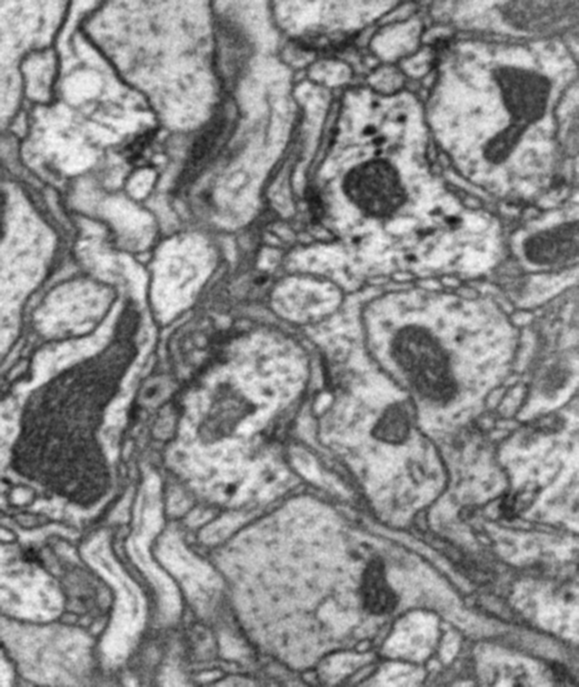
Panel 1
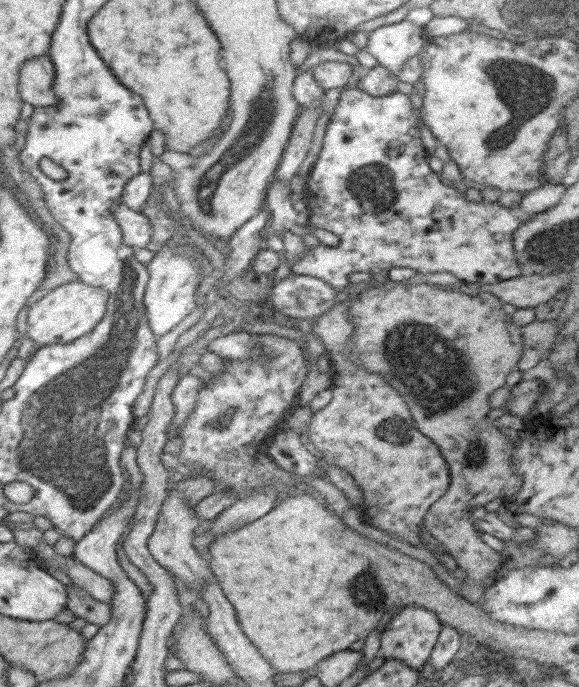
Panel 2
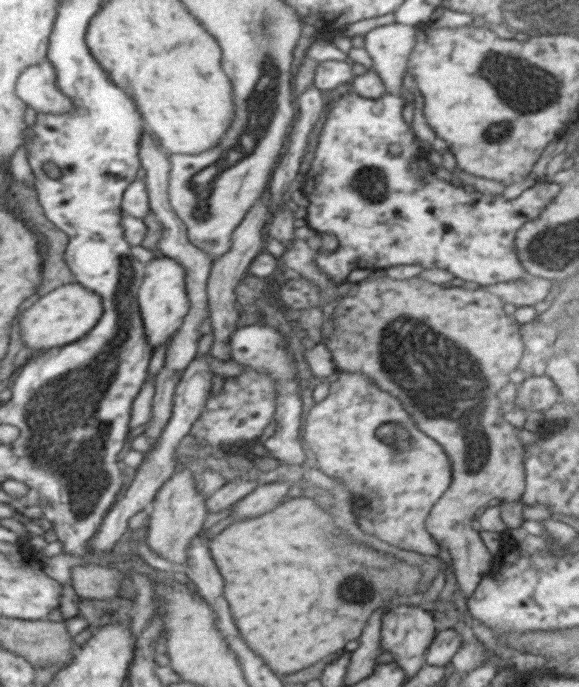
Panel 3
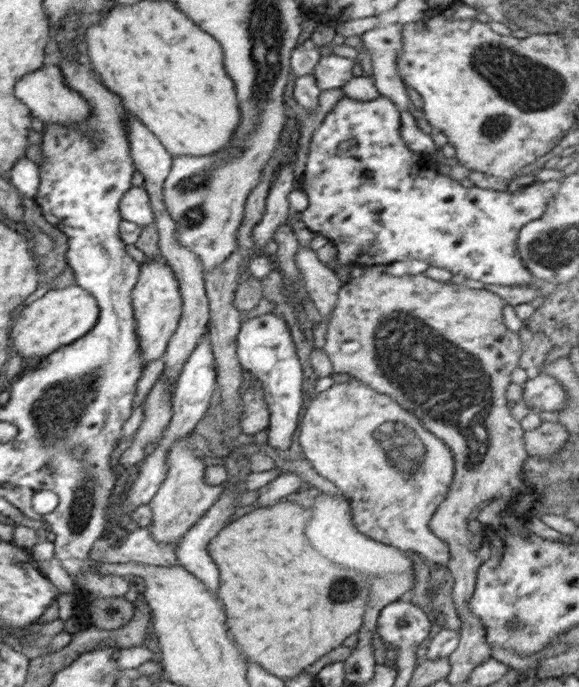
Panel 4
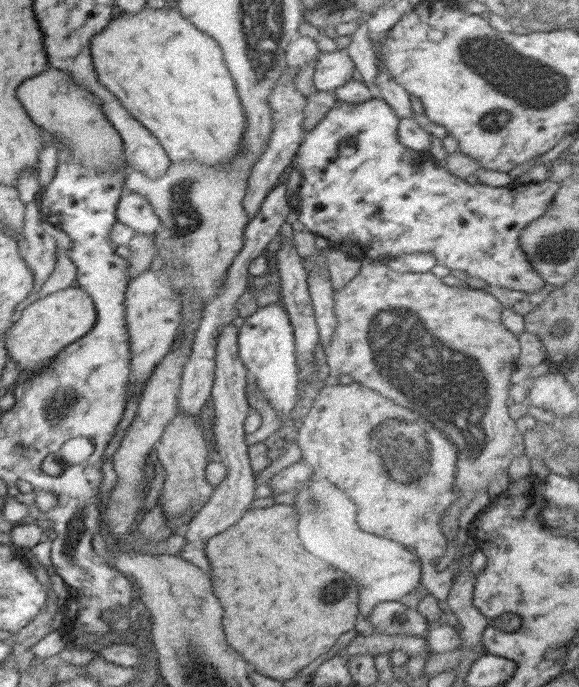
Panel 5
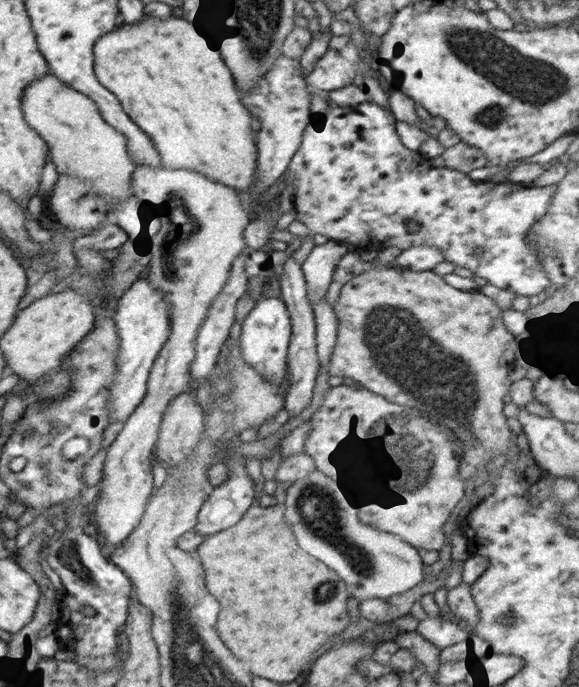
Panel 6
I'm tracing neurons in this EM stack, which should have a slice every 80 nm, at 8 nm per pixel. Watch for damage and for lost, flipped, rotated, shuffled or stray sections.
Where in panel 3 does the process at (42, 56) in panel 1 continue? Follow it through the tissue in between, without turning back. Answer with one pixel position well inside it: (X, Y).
(38, 86)

